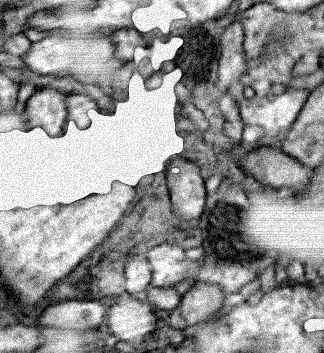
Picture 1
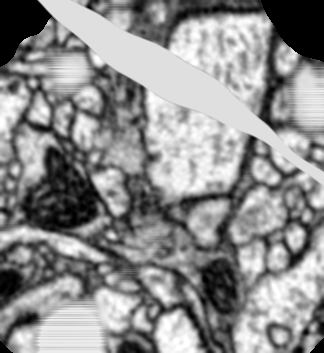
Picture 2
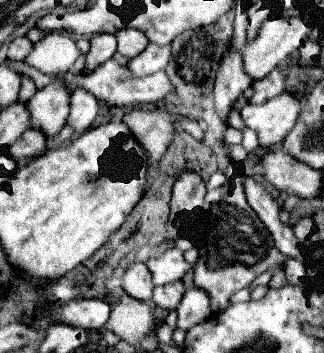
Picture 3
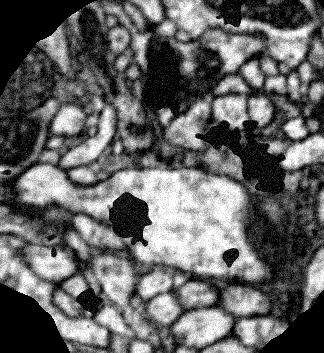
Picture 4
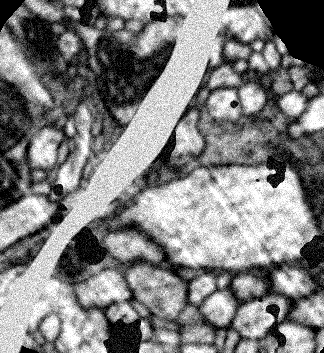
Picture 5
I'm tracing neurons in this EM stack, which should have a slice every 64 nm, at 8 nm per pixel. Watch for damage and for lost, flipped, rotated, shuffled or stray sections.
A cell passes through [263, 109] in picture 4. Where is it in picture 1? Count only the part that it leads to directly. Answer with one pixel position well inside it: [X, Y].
[138, 270]

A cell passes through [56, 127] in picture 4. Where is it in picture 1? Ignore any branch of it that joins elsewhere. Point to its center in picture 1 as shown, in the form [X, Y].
[275, 113]

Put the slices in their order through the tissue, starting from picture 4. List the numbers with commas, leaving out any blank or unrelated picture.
4, 5, 2, 3, 1

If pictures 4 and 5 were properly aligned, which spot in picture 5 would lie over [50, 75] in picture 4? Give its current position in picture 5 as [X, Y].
[21, 101]

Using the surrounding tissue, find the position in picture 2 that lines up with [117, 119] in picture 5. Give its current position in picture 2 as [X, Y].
[99, 215]

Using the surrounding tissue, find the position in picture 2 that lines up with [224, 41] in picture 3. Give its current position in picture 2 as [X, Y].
[214, 321]

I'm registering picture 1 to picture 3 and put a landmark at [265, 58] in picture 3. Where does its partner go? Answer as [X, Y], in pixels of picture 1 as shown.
[265, 58]

